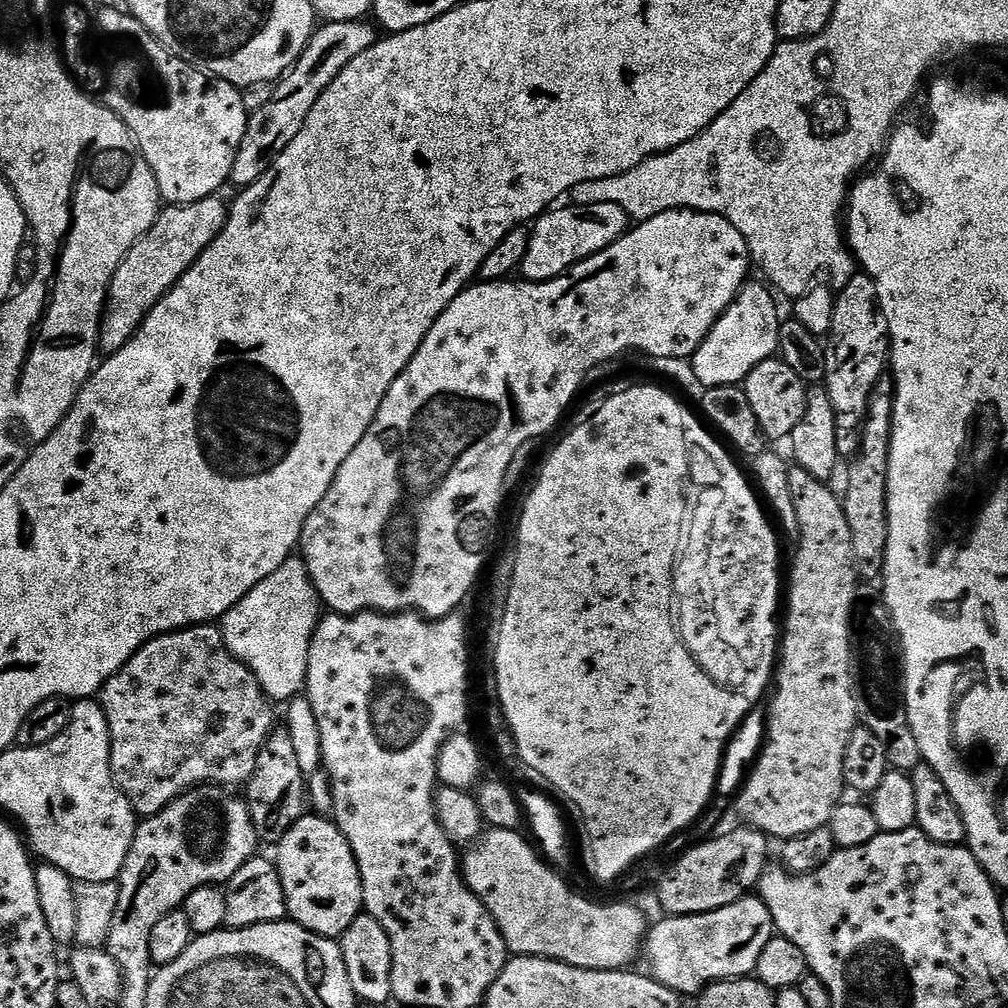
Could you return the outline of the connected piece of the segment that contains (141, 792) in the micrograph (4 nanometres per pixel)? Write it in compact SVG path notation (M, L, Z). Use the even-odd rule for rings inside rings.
M193 624L191 628L177 628L175 632L163 632L153 640L148 640L128 661L115 672L98 693L98 703L108 719L110 730L110 766L112 777L120 787L121 794L130 802L130 806L137 817L147 818L156 816L172 800L177 800L183 792L197 786L233 786L232 784L247 785L252 776L252 766L256 762L256 755L260 748L268 741L274 727L272 708L267 696L260 688L258 678L244 665L237 656L233 656L227 648L222 646L222 632L212 624Z

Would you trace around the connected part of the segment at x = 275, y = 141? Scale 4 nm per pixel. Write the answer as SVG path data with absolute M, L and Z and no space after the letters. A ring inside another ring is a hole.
M347 20L337 24L328 22L323 25L325 28L320 26L313 31L307 46L304 47L304 53L271 89L272 97L257 112L255 109L249 115L246 132L242 134L240 148L237 149L232 162L230 180L233 185L236 183L240 184L239 186L247 186L256 181L267 170L272 157L277 156L294 138L306 114L320 97L321 90L351 60L358 58L358 54L370 50L370 46L376 44L377 29L369 24L364 20Z

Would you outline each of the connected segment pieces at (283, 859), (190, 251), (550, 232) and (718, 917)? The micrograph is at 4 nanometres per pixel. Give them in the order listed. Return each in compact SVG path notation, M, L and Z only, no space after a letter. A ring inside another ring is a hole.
M311 814L301 816L298 822L294 822L294 826L286 830L279 844L275 845L274 863L282 878L282 890L288 903L288 916L314 934L339 938L346 930L346 926L350 926L350 922L354 922L354 918L361 915L364 906L362 878L358 862L350 850L350 842L346 842L346 838L340 833L340 827L331 819L323 820L320 814L312 815L316 816Z
M215 195L190 204L167 205L161 209L154 226L136 240L108 287L97 340L103 355L117 352L132 337L145 314L180 280L227 224L228 206L220 199Z
M569 203L568 208L553 207L536 217L528 232L528 245L518 272L525 281L541 284L558 278L575 264L602 251L608 244L620 239L630 227L630 218L622 206L595 204L582 206Z
M745 894L738 902L730 906L722 906L718 910L710 910L693 916L669 916L649 927L642 945L642 956L648 959L647 971L652 979L673 988L685 997L695 997L704 991L709 984L718 980L735 980L748 978L755 973L756 963L763 947L774 934L774 925L770 910L756 894Z

